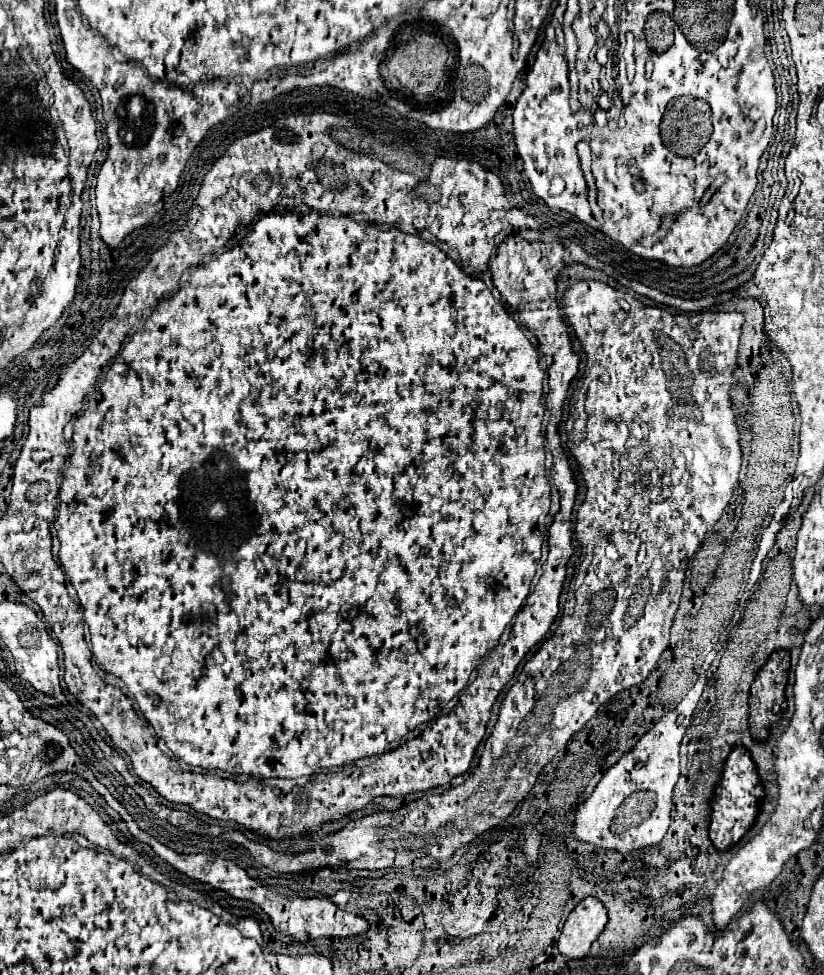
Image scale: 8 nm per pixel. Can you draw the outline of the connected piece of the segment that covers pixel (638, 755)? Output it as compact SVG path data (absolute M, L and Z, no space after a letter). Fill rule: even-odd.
M702 673L698 675L698 681L694 683L694 687L684 695L684 699L672 709L668 711L664 717L660 717L650 731L646 731L646 735L642 735L638 739L638 743L622 755L622 759L612 765L604 777L600 779L600 783L596 785L594 793L578 805L576 811L576 837L582 841L588 841L596 847L602 849L616 849L620 853L628 853L628 851L636 851L648 845L656 845L662 841L662 837L668 831L670 825L670 809L672 809L672 789L680 777L680 741L684 737L686 725L690 723L690 717L700 701L700 695L704 691L706 685L706 677L702 677ZM634 791L654 791L656 793L656 807L652 811L652 815L648 819L644 819L638 827L628 827L624 831L614 831L614 817L618 807L622 805L622 801L632 795Z

